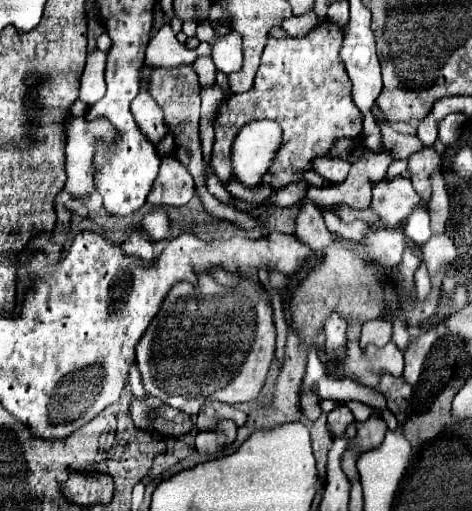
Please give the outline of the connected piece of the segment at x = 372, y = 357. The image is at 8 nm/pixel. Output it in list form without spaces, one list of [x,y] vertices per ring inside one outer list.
[[[347,340],[347,352],[343,360],[331,362],[325,354],[325,348],[319,348],[317,356],[329,372],[329,376],[337,380],[351,378],[369,388],[375,388],[381,374],[385,372],[391,376],[403,374],[403,352],[393,342],[389,342],[385,348],[367,346],[365,350],[361,350],[359,342]]]

